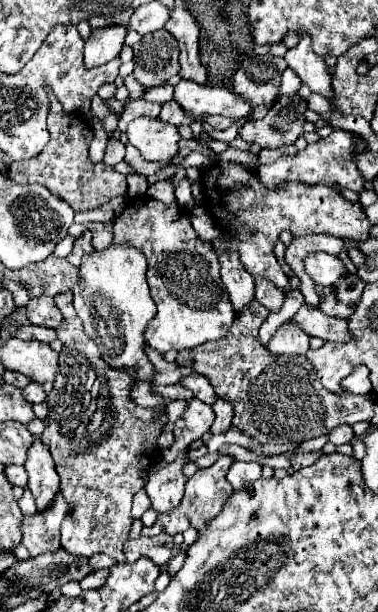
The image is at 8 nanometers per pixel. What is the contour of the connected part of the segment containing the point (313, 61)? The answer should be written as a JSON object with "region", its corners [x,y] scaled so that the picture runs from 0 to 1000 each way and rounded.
{"region":[[[799,57],[788,77],[767,80],[751,96],[757,96],[762,109],[799,129],[799,136],[810,136],[820,142],[825,152],[841,152],[878,168],[878,162],[884,162],[878,136],[873,136],[878,126],[868,119],[862,100],[825,83],[825,70],[820,70],[815,57]]]}

